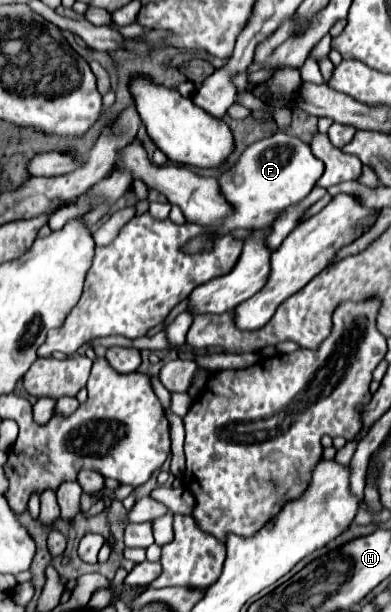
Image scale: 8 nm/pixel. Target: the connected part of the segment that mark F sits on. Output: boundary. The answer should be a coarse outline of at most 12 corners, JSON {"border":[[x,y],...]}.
{"border":[[303,140],[251,144],[219,184],[223,228],[265,228],[323,174]]}

